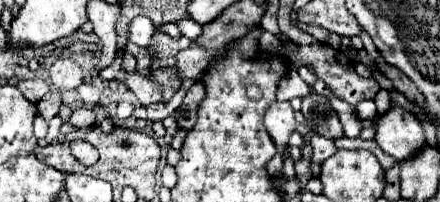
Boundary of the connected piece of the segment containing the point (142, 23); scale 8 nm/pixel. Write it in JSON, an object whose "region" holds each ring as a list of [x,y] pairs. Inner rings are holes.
{"region":[[[138,16],[130,25],[130,41],[156,54],[158,51],[151,43],[154,31],[154,25],[149,18]]]}

